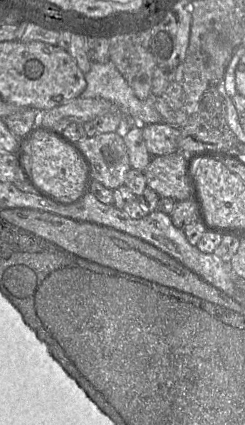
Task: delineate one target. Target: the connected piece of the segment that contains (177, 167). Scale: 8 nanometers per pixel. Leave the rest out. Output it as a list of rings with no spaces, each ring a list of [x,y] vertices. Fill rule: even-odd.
[[[183,152],[153,156],[143,171],[147,187],[159,197],[175,201],[189,199],[189,187],[185,177]]]

